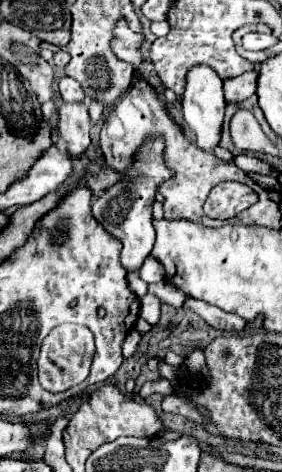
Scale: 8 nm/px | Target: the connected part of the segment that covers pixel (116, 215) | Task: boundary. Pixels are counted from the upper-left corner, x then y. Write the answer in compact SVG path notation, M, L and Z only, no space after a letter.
M152 141L144 151L148 151L148 155L152 155L152 163L148 163L148 167L144 167L144 175L122 177L118 185L108 187L108 191L100 199L96 199L92 205L92 213L102 223L102 227L108 233L112 233L116 239L122 241L124 247L120 253L120 263L128 273L138 271L142 267L144 259L152 251L152 245L154 245L152 203L154 203L154 195L156 195L156 183L162 183L162 179L172 177L172 171L168 171L164 167L164 163L160 163L160 151L162 151L160 141Z

